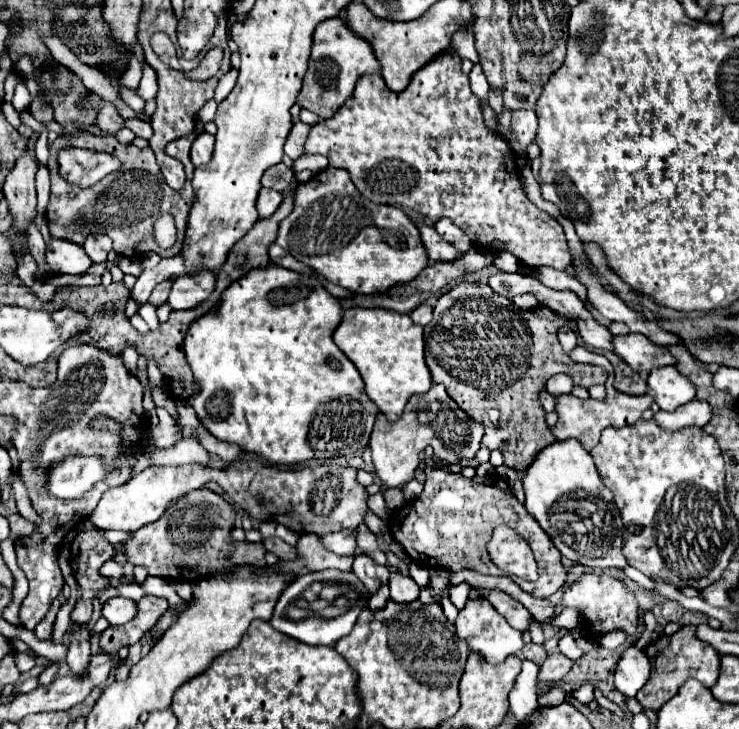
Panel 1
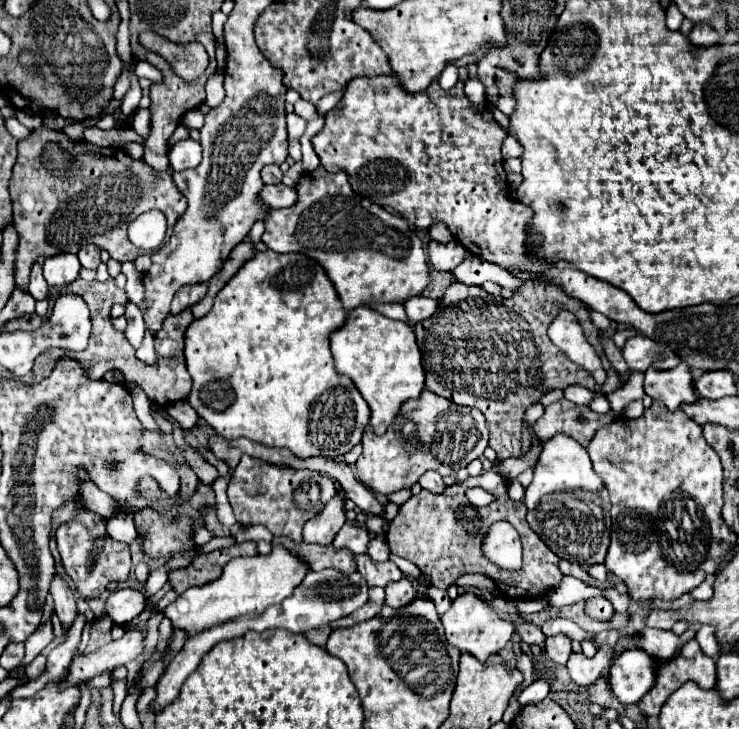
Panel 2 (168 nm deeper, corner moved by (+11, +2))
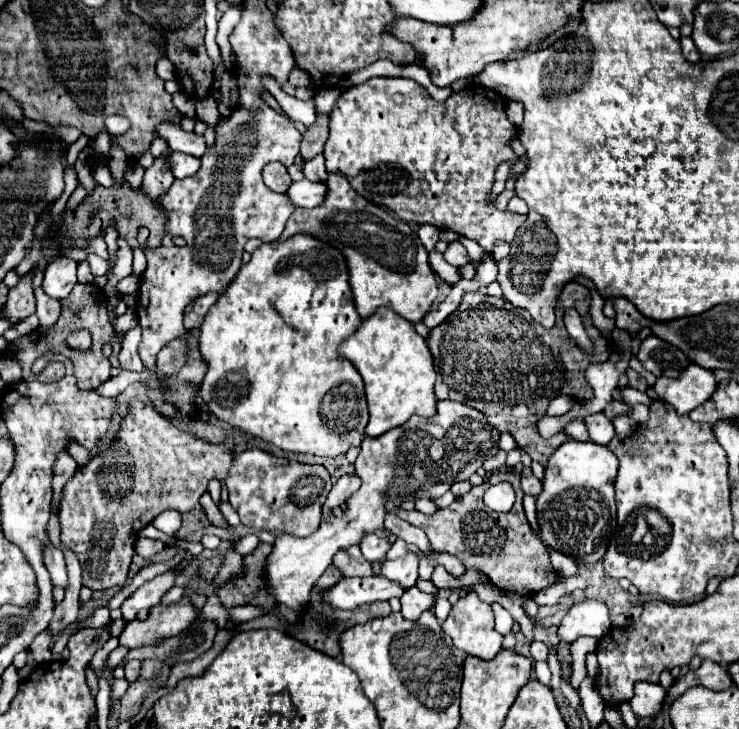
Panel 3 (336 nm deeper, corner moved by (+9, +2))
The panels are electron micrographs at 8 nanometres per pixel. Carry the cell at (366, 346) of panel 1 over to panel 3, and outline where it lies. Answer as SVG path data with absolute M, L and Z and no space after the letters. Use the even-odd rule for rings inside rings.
M377 309L373 317L365 319L361 327L339 345L339 353L357 367L365 381L365 395L371 415L365 435L379 437L389 429L407 423L411 415L435 415L435 363L427 341L417 335L413 323L403 321L403 317L395 315L391 309Z

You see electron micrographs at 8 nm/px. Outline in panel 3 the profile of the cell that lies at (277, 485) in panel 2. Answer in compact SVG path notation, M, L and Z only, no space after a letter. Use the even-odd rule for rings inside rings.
M247 449L239 457L233 459L225 485L229 489L229 503L237 509L243 525L247 525L255 531L265 529L271 533L291 533L297 537L307 537L313 531L317 531L317 527L321 523L321 507L331 489L331 475L319 463L309 465L309 463L293 461L287 457L275 457L261 449Z

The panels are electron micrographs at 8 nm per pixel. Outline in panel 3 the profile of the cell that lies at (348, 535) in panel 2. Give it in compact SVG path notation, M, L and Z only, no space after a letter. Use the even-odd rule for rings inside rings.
M371 533L371 535L365 535L365 537L363 537L363 541L361 541L359 547L361 547L365 559L373 563L373 561L385 559L385 553L389 551L391 543L389 543L385 537L377 537L375 533Z

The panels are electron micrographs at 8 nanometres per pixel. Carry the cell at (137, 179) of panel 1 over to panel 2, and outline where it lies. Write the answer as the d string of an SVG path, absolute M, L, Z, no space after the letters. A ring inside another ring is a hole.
M49 127L35 129L35 131L31 131L31 135L27 139L19 141L19 159L13 167L13 177L9 183L11 201L13 201L13 221L19 231L19 247L17 247L17 263L15 263L17 265L15 275L17 275L19 289L27 289L29 269L31 269L31 263L39 259L39 253L47 253L47 255L77 253L81 249L81 245L85 245L85 243L99 245L101 249L105 249L111 255L111 259L121 261L121 263L135 261L135 257L139 257L143 253L153 253L153 251L137 249L127 239L127 225L143 211L149 211L149 209L163 211L167 215L169 233L173 231L175 221L181 217L181 213L185 211L185 205L187 205L183 193L177 189L177 185L173 181L173 167L169 171L155 173L155 169L149 169L149 165L145 165L143 159L133 159L123 149L109 149L109 151L111 151L111 155L91 151L85 141L71 141L63 131L53 131ZM47 141L59 141L67 151L71 151L71 155L75 157L75 163L79 163L79 165L75 165L71 177L57 179L45 171L45 167L41 163L41 151Z

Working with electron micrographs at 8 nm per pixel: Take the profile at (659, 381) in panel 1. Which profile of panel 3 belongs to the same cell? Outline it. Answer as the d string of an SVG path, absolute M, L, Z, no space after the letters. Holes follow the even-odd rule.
M691 363L679 379L659 377L655 383L655 393L671 403L679 415L689 413L691 409L703 405L717 389L715 373Z

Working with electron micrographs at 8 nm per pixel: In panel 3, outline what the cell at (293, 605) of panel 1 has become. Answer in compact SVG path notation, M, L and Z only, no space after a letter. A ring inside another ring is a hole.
M345 577L331 589L323 593L323 601L331 603L335 609L355 609L365 603L401 597L403 587L385 577Z

